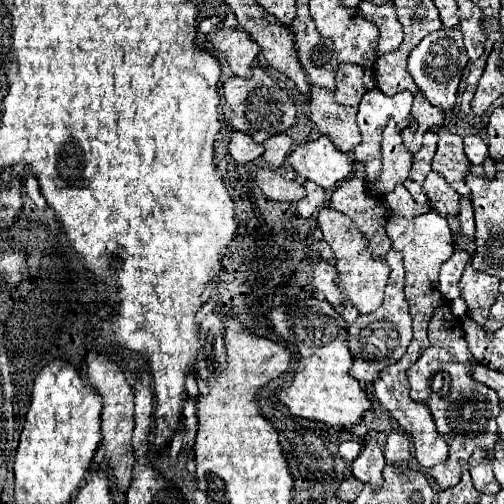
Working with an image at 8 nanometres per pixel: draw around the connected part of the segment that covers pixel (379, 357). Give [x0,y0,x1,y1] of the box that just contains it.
[348,250,412,382]

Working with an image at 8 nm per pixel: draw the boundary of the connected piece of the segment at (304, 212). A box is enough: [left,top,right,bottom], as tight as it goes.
[298,182,326,218]

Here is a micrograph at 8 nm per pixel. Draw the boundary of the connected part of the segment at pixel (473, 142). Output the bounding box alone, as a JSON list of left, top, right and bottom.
[464,136,488,164]

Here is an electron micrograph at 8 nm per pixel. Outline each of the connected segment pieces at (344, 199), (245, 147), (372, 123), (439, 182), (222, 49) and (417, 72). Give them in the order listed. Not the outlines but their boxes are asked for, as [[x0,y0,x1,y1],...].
[[338,172,392,256],[228,132,264,162],[354,90,412,184],[424,172,460,218],[208,28,260,76],[408,28,468,114]]

